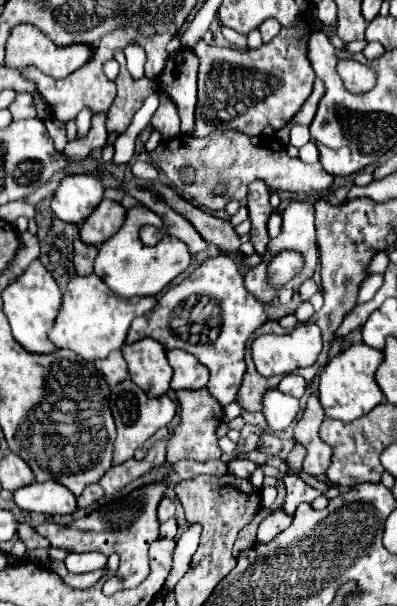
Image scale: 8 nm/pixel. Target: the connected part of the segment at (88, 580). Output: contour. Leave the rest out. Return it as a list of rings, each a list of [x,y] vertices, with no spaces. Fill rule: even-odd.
[[[51,562],[51,570],[57,572],[65,584],[69,584],[71,588],[79,588],[79,590],[87,590],[91,588],[97,580],[101,580],[107,574],[107,568],[97,570],[97,572],[89,572],[89,574],[73,574],[65,568],[63,562]]]

